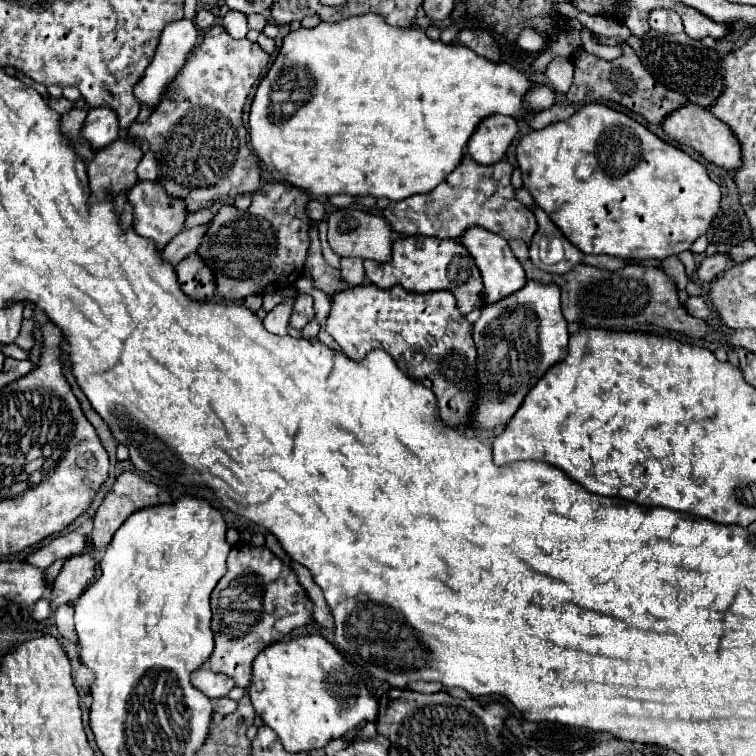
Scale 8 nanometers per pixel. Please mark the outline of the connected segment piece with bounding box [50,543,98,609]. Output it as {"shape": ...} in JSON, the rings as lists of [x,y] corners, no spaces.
{"shape":[[[86,543],[80,555],[66,559],[60,575],[54,581],[54,593],[50,597],[52,609],[56,609],[62,603],[74,601],[86,589],[86,585],[94,579],[96,565],[98,563],[92,555],[92,543]]]}

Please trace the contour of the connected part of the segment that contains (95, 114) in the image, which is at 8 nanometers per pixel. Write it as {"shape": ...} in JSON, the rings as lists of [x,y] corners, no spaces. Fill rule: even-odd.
{"shape":[[[90,109],[80,133],[94,151],[102,149],[118,139],[118,117],[108,109]]]}

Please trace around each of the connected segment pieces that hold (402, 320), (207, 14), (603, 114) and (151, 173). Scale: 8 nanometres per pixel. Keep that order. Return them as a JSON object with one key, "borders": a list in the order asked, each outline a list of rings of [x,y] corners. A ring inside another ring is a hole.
{"borders":[[[[374,283],[344,289],[334,295],[324,329],[336,339],[342,353],[354,361],[364,359],[370,349],[384,349],[394,357],[404,375],[422,381],[434,391],[440,419],[448,427],[468,423],[470,407],[476,399],[476,347],[470,337],[472,325],[460,315],[450,291],[410,293],[400,285],[380,289]]],[[[200,7],[200,11],[198,11],[198,15],[196,15],[196,25],[200,27],[200,29],[206,29],[206,27],[210,27],[210,25],[214,25],[216,17],[212,15],[212,11],[208,11],[206,7]]],[[[592,103],[592,105],[584,105],[578,109],[578,113],[574,113],[572,117],[568,117],[566,121],[560,121],[560,123],[554,123],[554,125],[548,125],[544,129],[538,129],[538,131],[532,131],[528,133],[526,137],[520,139],[518,147],[516,147],[516,159],[518,159],[518,165],[520,165],[520,171],[522,171],[522,179],[524,179],[524,187],[530,191],[530,195],[534,197],[534,201],[538,203],[540,209],[544,209],[550,219],[558,225],[558,229],[564,233],[564,237],[574,243],[580,251],[588,253],[588,255],[616,255],[616,257],[636,257],[636,259],[666,259],[670,255],[678,255],[680,251],[686,251],[690,249],[690,245],[694,243],[694,239],[698,239],[700,235],[706,233],[710,221],[714,219],[714,215],[718,213],[718,203],[720,203],[720,187],[708,177],[708,171],[706,167],[696,161],[694,157],[690,157],[686,151],[674,147],[674,145],[668,145],[666,141],[662,141],[660,137],[656,137],[652,131],[648,131],[644,125],[632,121],[628,115],[620,113],[620,111],[614,111],[606,105],[600,105],[600,103]],[[620,161],[636,161],[626,173],[618,175],[616,177],[616,169],[620,165],[626,165],[626,163],[620,163]]],[[[146,153],[142,157],[142,161],[138,163],[138,179],[140,181],[154,181],[158,177],[158,171],[156,171],[156,159],[154,159],[154,153]]]]}

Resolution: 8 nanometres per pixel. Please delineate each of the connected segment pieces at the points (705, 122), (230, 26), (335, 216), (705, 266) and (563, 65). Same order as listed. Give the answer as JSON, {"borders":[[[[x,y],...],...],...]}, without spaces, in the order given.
{"borders":[[[[686,103],[684,107],[678,107],[670,115],[664,117],[662,129],[668,137],[676,139],[682,145],[692,147],[698,151],[704,159],[712,161],[714,165],[720,165],[724,169],[738,169],[740,167],[740,143],[736,135],[732,135],[732,129],[726,123],[720,123],[706,107],[696,107],[696,103]]],[[[228,11],[228,13],[224,15],[222,25],[224,25],[224,29],[226,29],[234,39],[244,39],[246,33],[248,33],[246,15],[240,13],[240,11]]],[[[346,207],[336,209],[328,217],[328,243],[332,251],[340,257],[362,257],[372,261],[388,261],[392,257],[392,231],[390,225],[372,213],[366,213],[362,209]]],[[[716,253],[712,257],[706,257],[698,267],[698,273],[696,273],[698,281],[700,283],[710,283],[712,279],[716,279],[728,267],[728,263],[730,263],[728,253]]],[[[558,57],[558,59],[554,59],[550,65],[548,65],[548,69],[546,69],[546,79],[548,79],[548,85],[556,91],[556,93],[560,93],[560,95],[564,95],[568,89],[570,89],[570,85],[572,85],[572,73],[574,73],[574,65],[568,61],[568,59],[564,59],[564,57]]]]}

